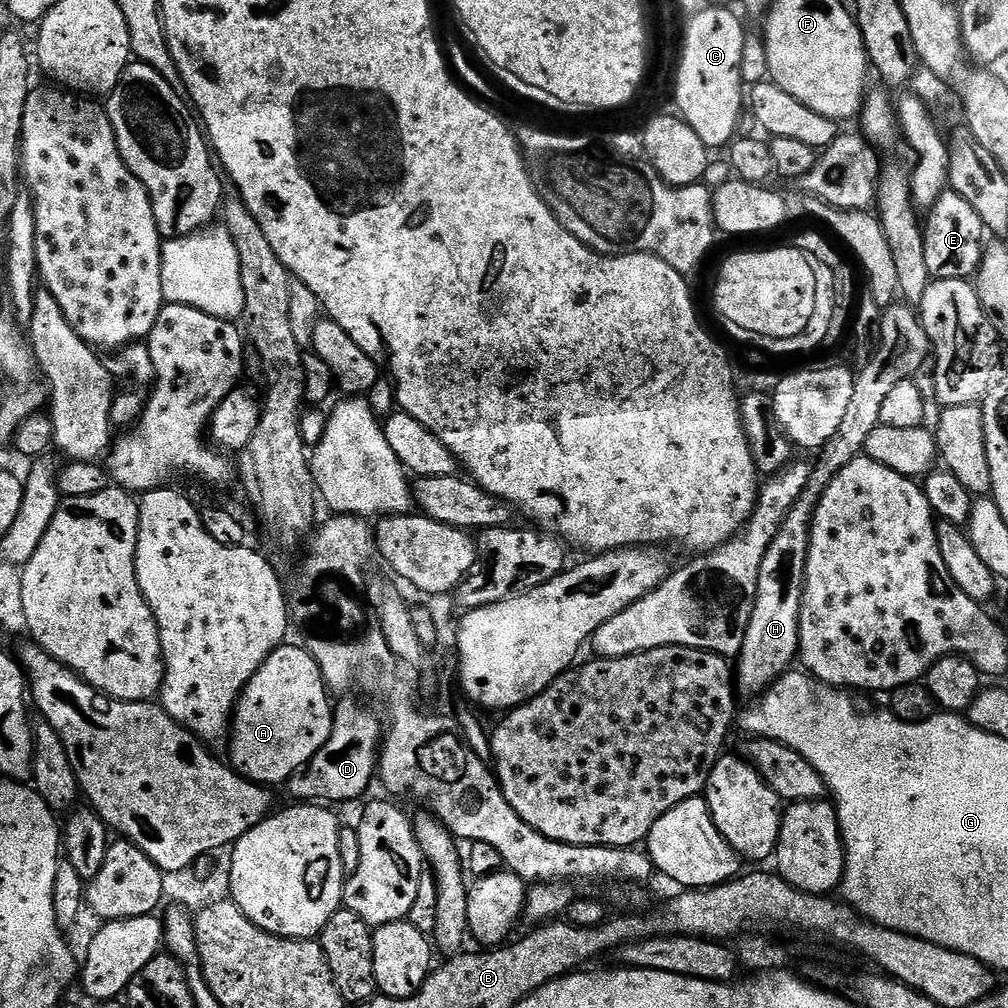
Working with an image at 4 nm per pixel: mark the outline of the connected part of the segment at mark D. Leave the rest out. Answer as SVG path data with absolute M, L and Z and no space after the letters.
M348 700L345 704L337 703L332 717L332 729L330 738L314 754L314 758L305 766L296 771L286 782L286 788L292 791L292 800L296 802L315 802L321 806L337 806L336 804L348 804L356 800L368 787L378 772L378 757L382 751L382 720L375 716L368 708Z

